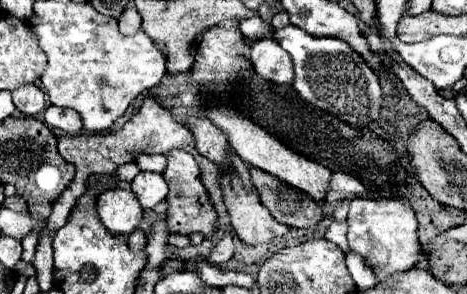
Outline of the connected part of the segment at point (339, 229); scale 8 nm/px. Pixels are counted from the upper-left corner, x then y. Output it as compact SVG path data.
M335 220L335 222L329 226L329 230L327 230L325 238L327 238L329 242L333 242L335 246L339 246L339 248L347 254L347 252L349 252L349 248L347 248L345 234L347 234L347 222L339 222L339 220Z

